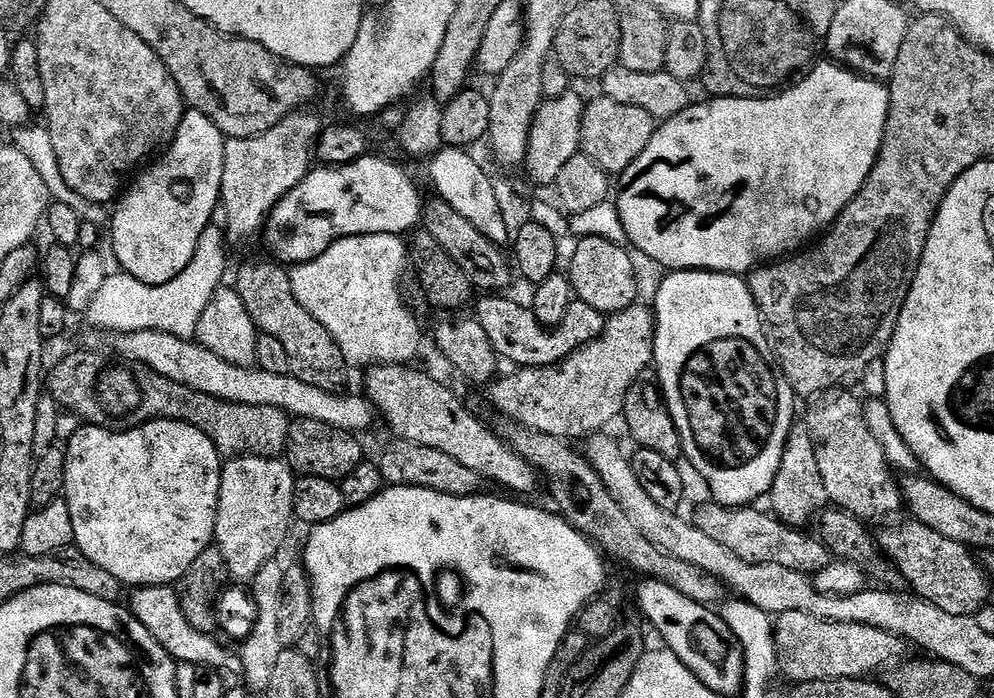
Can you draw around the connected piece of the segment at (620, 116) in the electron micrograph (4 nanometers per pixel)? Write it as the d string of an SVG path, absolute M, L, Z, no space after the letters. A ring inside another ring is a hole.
M601 95L599 99L592 101L589 99L584 110L582 134L580 135L582 152L583 155L589 156L585 156L589 161L595 162L605 173L616 172L616 174L623 174L652 141L652 135L656 133L658 121L646 110L638 110L638 106L626 106L622 102L614 102L605 95Z

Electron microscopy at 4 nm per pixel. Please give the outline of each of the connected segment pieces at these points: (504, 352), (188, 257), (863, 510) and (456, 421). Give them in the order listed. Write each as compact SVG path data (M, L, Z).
M488 294L484 301L477 306L474 319L479 322L492 344L498 357L506 359L512 366L520 368L551 368L565 361L579 347L592 343L604 332L606 327L605 315L598 307L583 300L575 299L566 318L556 327L545 326L538 322L531 307L519 304L516 300L503 300L500 294Z
M195 110L185 111L184 120L164 154L168 156L161 155L148 166L153 168L145 167L131 181L132 189L130 184L119 197L110 221L119 267L125 273L146 285L158 286L170 283L190 266L198 242L213 223L212 215L217 215L221 207L225 143L224 131L209 116Z
M847 389L823 393L804 423L814 440L815 458L829 501L837 509L872 524L874 520L892 517L902 508L903 495L894 482L891 465L868 428L861 399L850 393Z
M398 364L372 366L367 369L367 372L368 391L366 391L366 396L371 400L382 420L384 418L385 422L397 432L395 435L399 439L417 443L420 447L437 448L443 454L448 454L451 458L456 459L462 466L476 472L476 475L485 481L493 480L494 483L501 484L502 487L509 488L512 492L535 490L537 470L516 452L511 443L503 444L478 417L472 416L471 410L465 407L465 401L456 400L455 394L444 388L439 379L433 378L423 370L415 372L412 366Z

